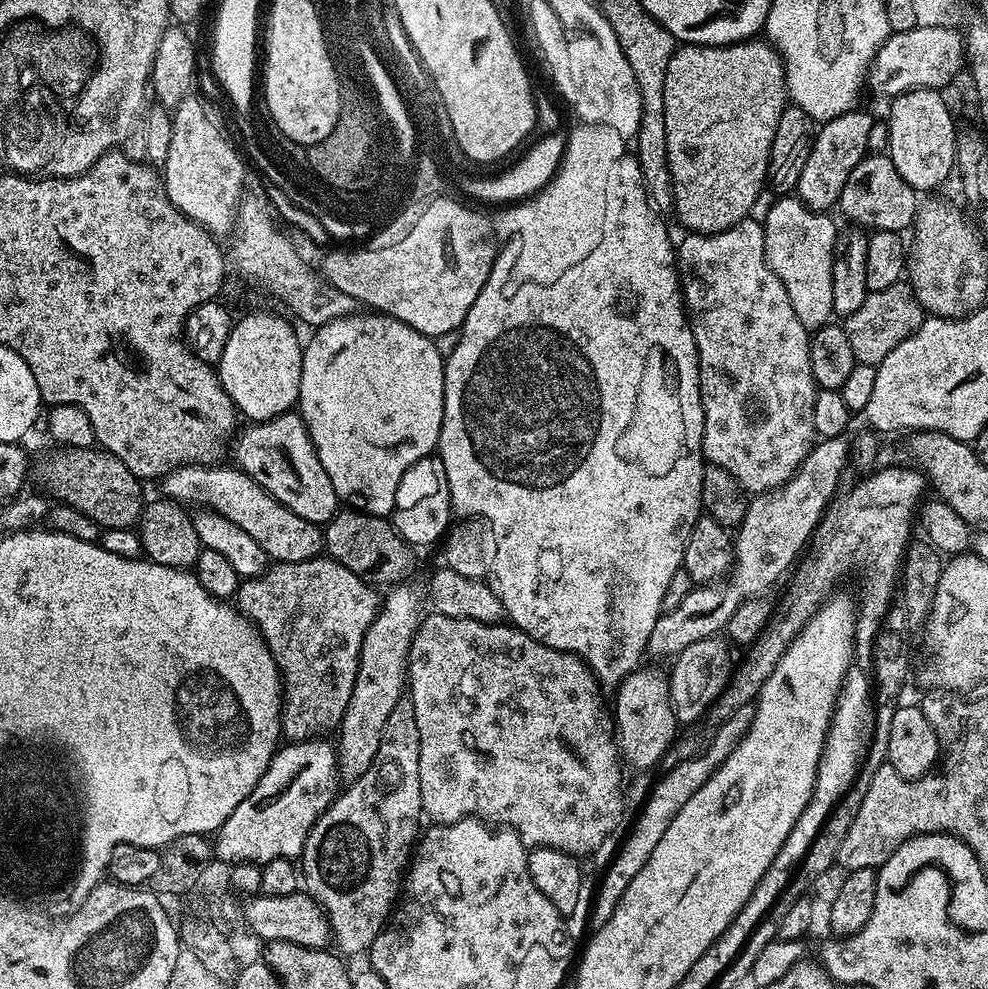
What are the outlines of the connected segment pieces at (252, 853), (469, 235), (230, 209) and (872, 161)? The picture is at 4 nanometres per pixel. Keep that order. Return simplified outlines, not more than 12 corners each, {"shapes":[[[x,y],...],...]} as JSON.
{"shapes":[[[288,742],[214,840],[233,864],[300,858],[338,752]],[[431,204],[388,252],[328,252],[357,305],[459,330],[498,243],[483,211]],[[202,101],[171,113],[164,189],[223,238],[244,164]],[[890,157],[850,170],[838,208],[867,230],[903,233],[916,189]]]}

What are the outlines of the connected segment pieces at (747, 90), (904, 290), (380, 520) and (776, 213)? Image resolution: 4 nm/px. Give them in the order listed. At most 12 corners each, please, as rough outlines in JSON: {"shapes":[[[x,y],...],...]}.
{"shapes":[[[764,38],[680,44],[662,90],[674,213],[749,219],[789,99]],[[911,284],[869,292],[843,317],[856,363],[878,365],[919,329]],[[340,510],[323,551],[373,586],[412,570],[391,519]],[[776,199],[764,253],[805,328],[833,319],[831,215]]]}

